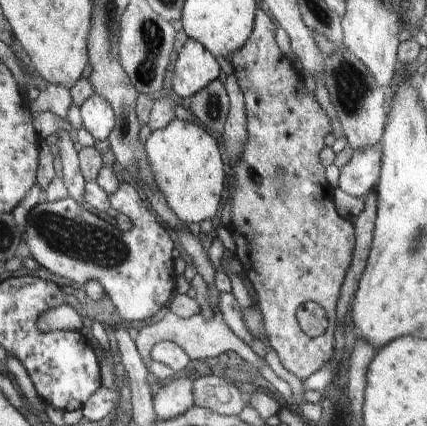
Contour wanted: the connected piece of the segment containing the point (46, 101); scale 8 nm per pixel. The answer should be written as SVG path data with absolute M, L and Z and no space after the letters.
M48 84L40 91L37 99L27 101L32 112L55 113L62 119L69 118L72 103L70 90L56 84Z

